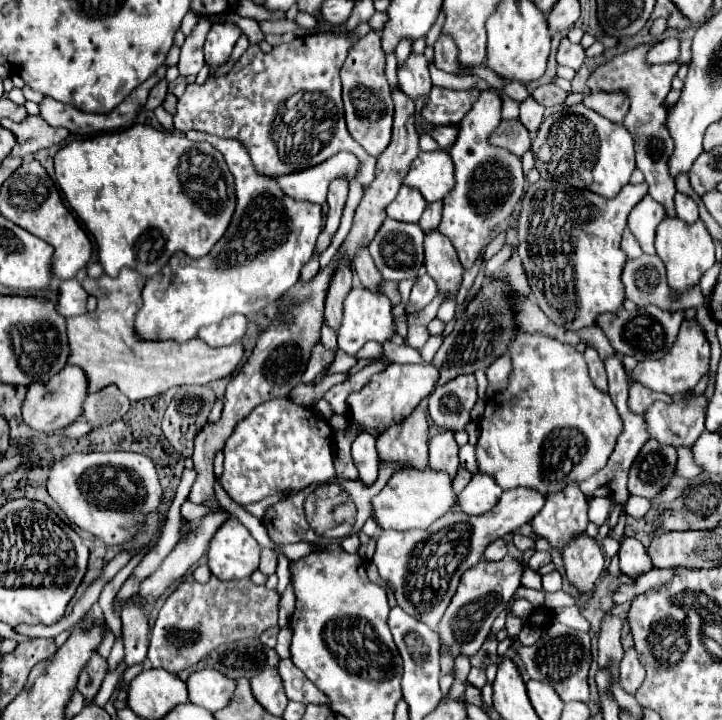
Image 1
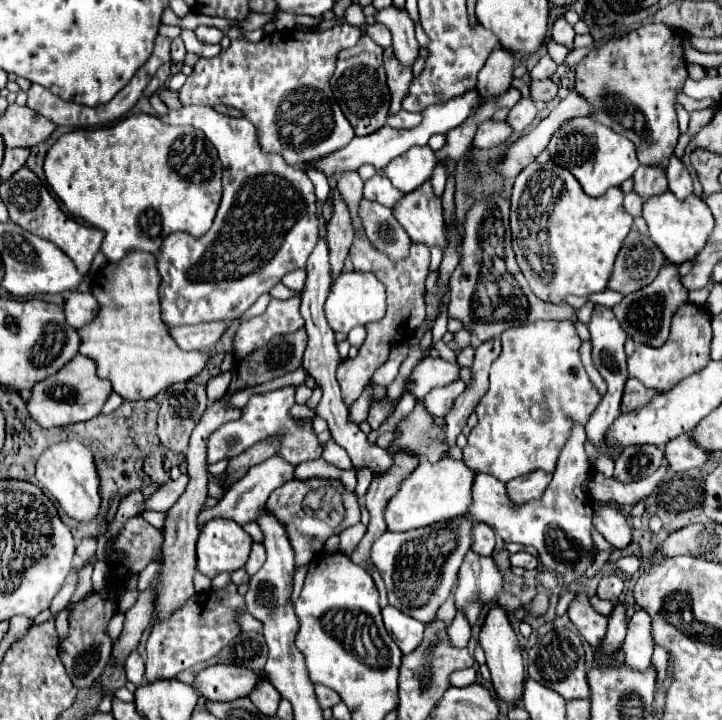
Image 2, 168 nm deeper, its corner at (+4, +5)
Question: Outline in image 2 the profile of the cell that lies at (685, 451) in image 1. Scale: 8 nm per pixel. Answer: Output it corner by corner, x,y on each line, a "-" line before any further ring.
662,466
652,476
638,480
638,482
630,482
630,484
622,484
622,482
618,482
614,478
606,478
602,474
592,474
592,478
588,478
584,482
584,490
590,492
590,498
594,498
594,500
614,502
618,506
634,506
636,502
650,496
660,486
666,472
668,472
668,468

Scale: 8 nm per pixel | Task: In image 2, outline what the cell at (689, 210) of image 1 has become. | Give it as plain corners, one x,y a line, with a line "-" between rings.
674,156
670,158
670,166
666,170
666,176
668,176
668,190
678,200
686,200
686,196
692,194
692,178
690,178
688,170
684,168
684,164
680,160
676,160

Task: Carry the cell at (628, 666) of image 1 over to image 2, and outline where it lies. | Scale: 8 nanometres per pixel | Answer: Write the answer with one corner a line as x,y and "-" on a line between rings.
638,610
628,622
628,634
622,644
622,652
628,668
638,668
646,672
652,664
652,634
650,634
650,616
644,610

